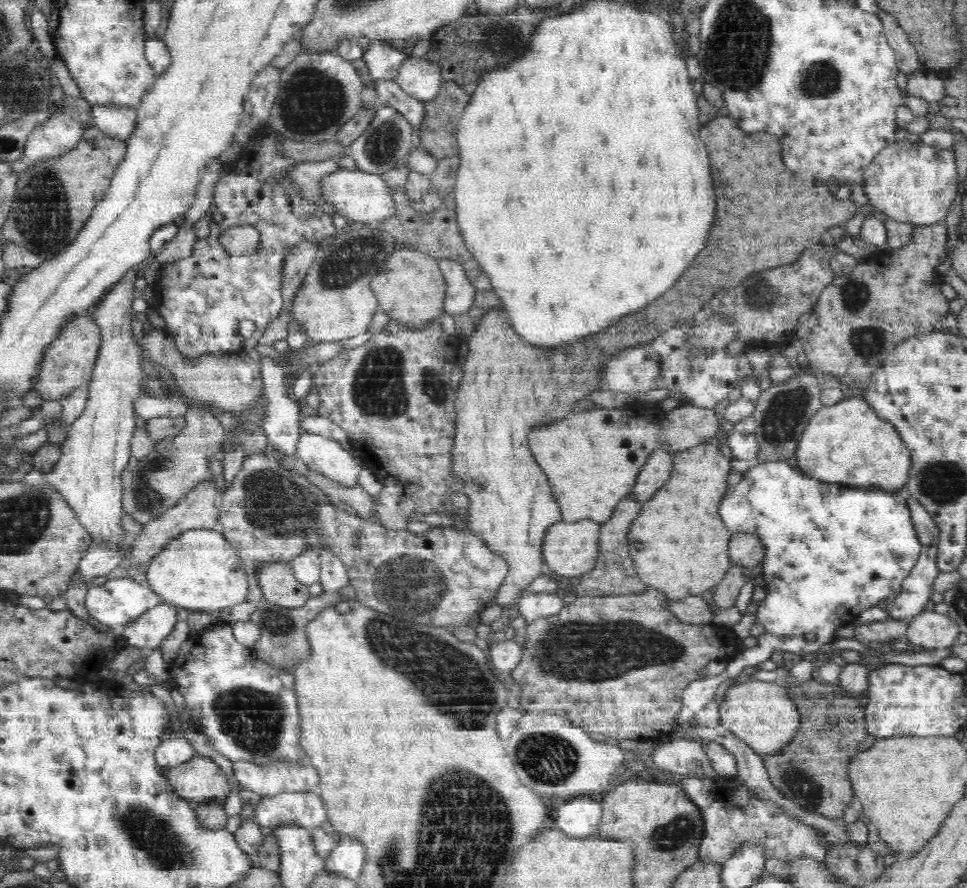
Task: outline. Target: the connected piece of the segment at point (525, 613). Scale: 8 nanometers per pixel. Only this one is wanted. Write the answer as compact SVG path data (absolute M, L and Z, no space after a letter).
M524 592L515 601L519 608L515 614L521 614L526 621L538 616L558 614L567 604L568 599L562 599L558 592Z

